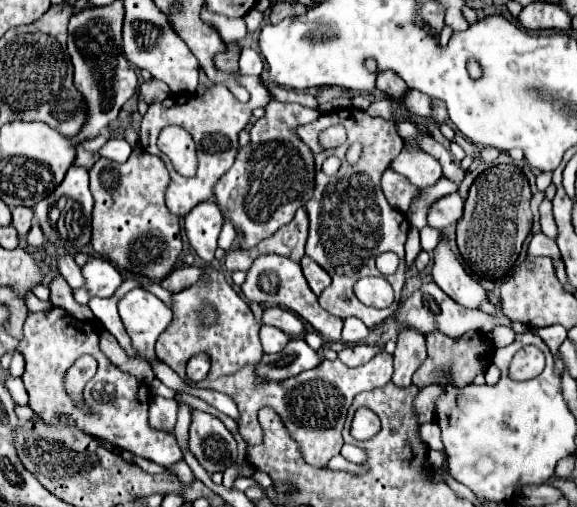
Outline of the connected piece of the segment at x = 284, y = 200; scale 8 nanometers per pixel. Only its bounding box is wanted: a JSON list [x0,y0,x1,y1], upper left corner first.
[215,100,319,248]

